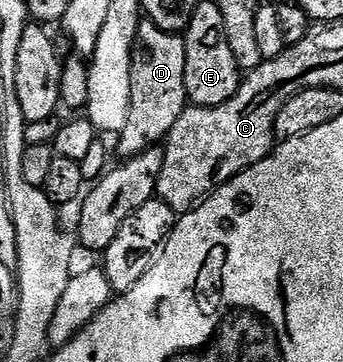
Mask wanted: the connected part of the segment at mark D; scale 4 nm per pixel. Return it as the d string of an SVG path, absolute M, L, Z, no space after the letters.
M146 22L141 25L140 35L136 41L136 47L134 49L134 64L132 66L132 98L130 99L130 109L128 110L128 126L124 126L124 130L117 137L118 140L118 152L119 157L129 158L136 156L141 152L148 150L149 148L161 145L165 141L166 137L170 135L170 131L176 122L180 118L180 114L188 107L188 101L186 98L186 41L181 35L165 32L160 30L155 24Z

